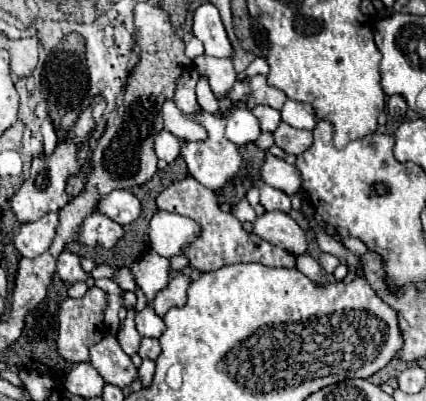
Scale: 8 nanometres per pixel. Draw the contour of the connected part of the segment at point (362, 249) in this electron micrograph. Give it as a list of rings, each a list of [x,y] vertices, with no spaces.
[[[341,235],[340,238],[344,246],[357,256],[361,256],[369,251],[368,247],[357,238],[343,237]]]

